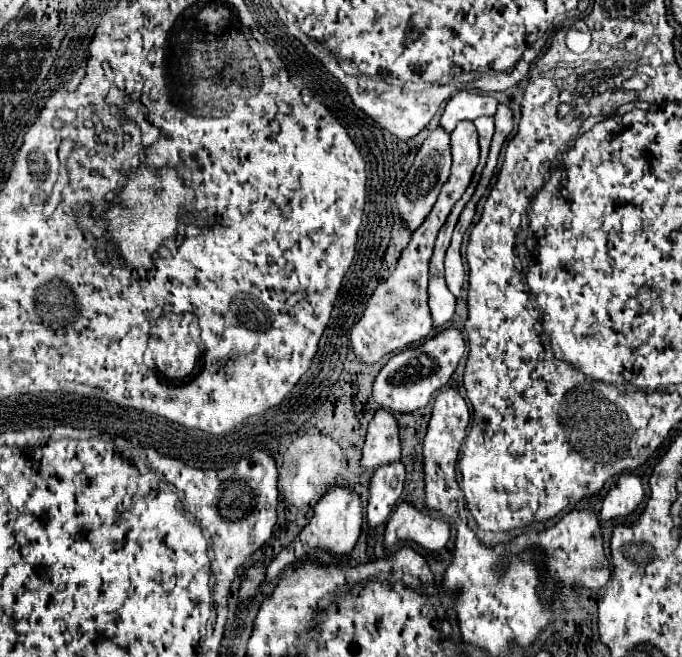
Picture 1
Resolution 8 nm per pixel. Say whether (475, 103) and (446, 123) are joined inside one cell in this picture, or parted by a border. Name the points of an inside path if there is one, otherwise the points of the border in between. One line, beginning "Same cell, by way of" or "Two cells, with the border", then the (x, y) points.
Same cell, by way of (460, 113)

